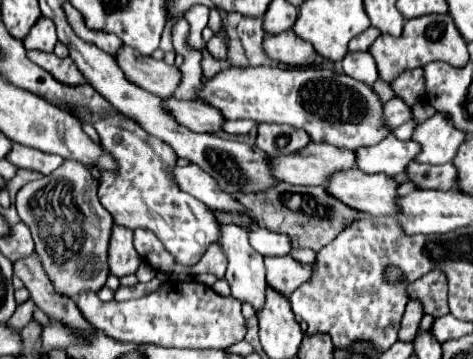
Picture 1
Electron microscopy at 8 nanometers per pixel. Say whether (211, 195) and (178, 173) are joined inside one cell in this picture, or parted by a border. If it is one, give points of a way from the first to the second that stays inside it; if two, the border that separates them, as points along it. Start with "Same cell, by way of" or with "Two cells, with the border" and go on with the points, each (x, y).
Same cell, by way of (195, 178)

